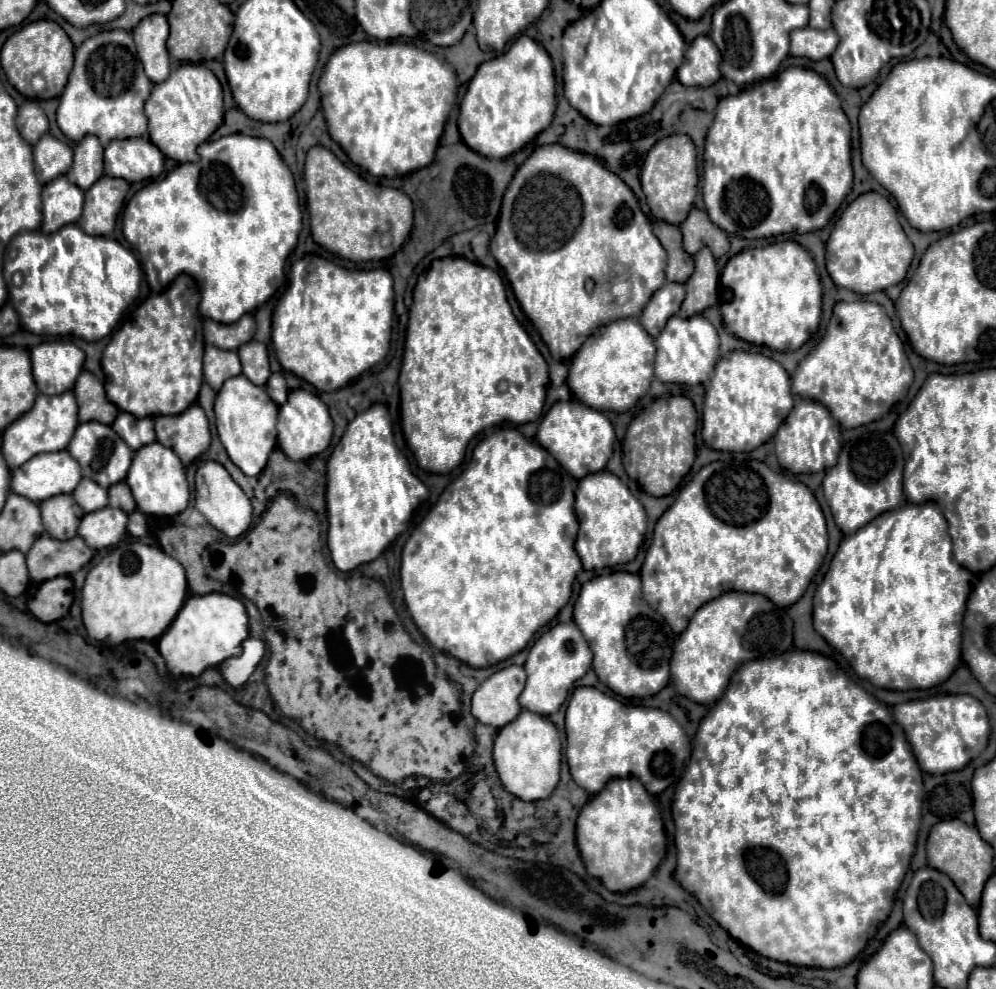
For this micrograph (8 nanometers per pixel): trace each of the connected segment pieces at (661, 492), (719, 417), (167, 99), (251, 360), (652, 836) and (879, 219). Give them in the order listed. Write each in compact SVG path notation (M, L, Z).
M671 395L655 399L627 427L623 441L623 467L627 475L653 497L669 495L695 461L695 429L697 413L689 397Z
M729 351L717 361L705 393L703 441L717 451L749 453L775 435L791 409L791 381L775 359L761 353Z
M183 63L171 75L157 83L145 103L151 141L161 153L179 163L197 159L197 145L207 141L223 121L223 91L211 69L197 63Z
M249 341L249 343L243 343L239 349L239 359L241 359L241 365L243 365L243 375L263 387L271 375L269 371L269 357L267 357L267 347L259 341Z
M635 777L611 779L603 787L603 791L593 795L591 801L581 809L577 817L577 847L581 851L581 857L589 875L601 879L609 891L623 893L643 885L653 875L661 859L665 857L665 831L663 831L663 821L655 807L653 795L649 795L641 785L641 781Z
M879 193L859 195L841 213L827 241L827 271L835 285L851 289L859 295L883 291L905 279L913 261L913 245L903 233L895 207Z

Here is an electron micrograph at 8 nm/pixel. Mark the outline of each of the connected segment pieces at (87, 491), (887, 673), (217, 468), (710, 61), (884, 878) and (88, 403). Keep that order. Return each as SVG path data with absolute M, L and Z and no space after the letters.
M81 479L81 483L73 491L73 497L77 499L79 507L85 513L97 511L97 507L105 507L107 505L107 489L97 485L97 483L93 483L91 479Z
M903 505L887 511L861 531L843 537L813 599L815 631L835 647L853 671L881 689L929 689L943 683L961 659L961 621L971 575L953 561L945 517L935 505Z
M205 461L195 473L195 507L217 531L227 537L239 537L251 525L251 501L217 461Z
M699 35L689 45L685 61L677 71L677 79L685 87L709 87L721 77L719 61L721 55L717 55L717 47L713 47L713 41L707 35Z
M799 651L793 657L743 663L731 677L723 699L715 703L699 723L687 769L675 790L672 805L677 849L675 879L699 899L705 911L725 931L729 931L733 939L751 947L759 955L805 967L835 969L847 965L891 913L895 893L905 877L911 855L915 853L923 796L921 771L905 741L901 725L895 725L891 713L887 715L885 705L875 697L869 697L869 693L859 685L849 683L833 659L815 651Z
M81 371L73 393L79 403L79 421L99 421L111 425L119 413L119 409L107 401L103 383L91 371Z

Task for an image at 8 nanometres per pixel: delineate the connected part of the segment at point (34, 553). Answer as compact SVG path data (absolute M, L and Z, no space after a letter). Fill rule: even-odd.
M41 535L27 553L27 569L33 581L45 581L79 571L91 561L91 557L93 549L89 549L81 537L59 541Z

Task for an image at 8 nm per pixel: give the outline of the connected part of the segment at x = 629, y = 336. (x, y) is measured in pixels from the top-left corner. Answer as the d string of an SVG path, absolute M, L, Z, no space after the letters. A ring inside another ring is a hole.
M633 317L617 319L597 327L593 335L575 353L567 385L571 393L587 407L599 411L627 411L649 389L653 381L655 345L653 337Z

